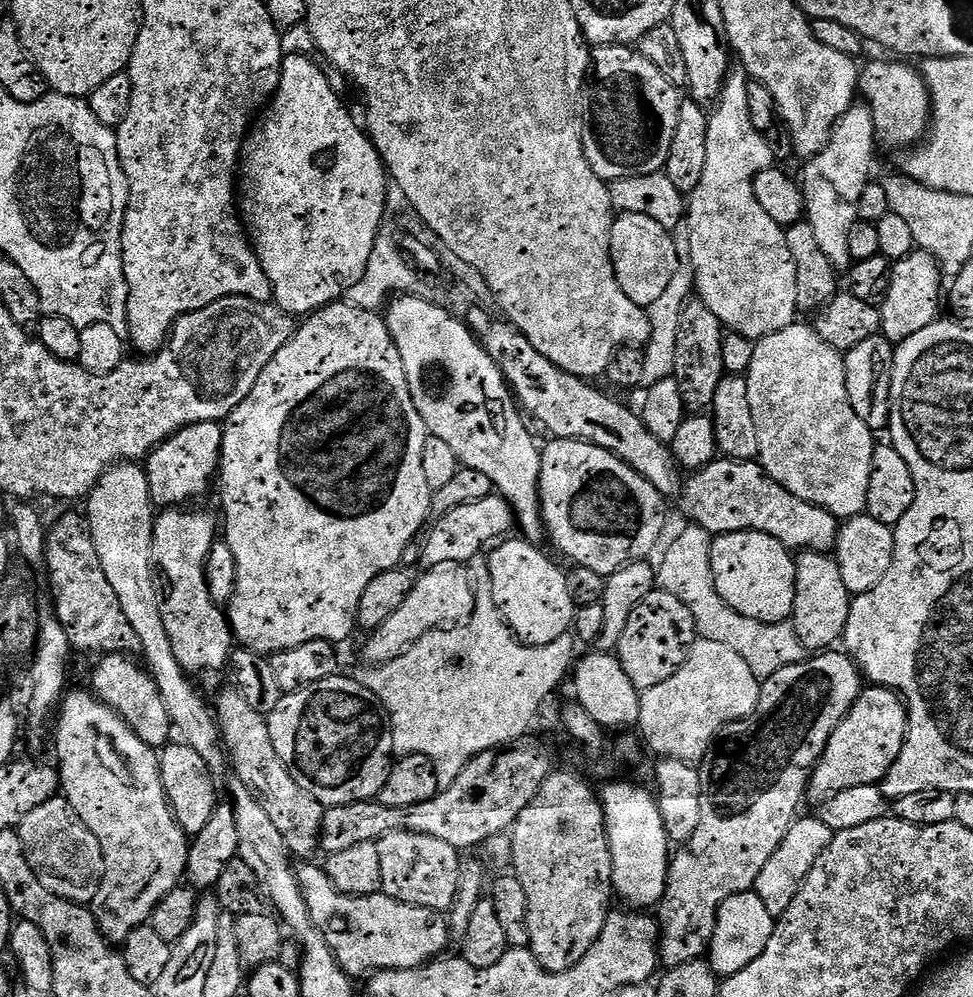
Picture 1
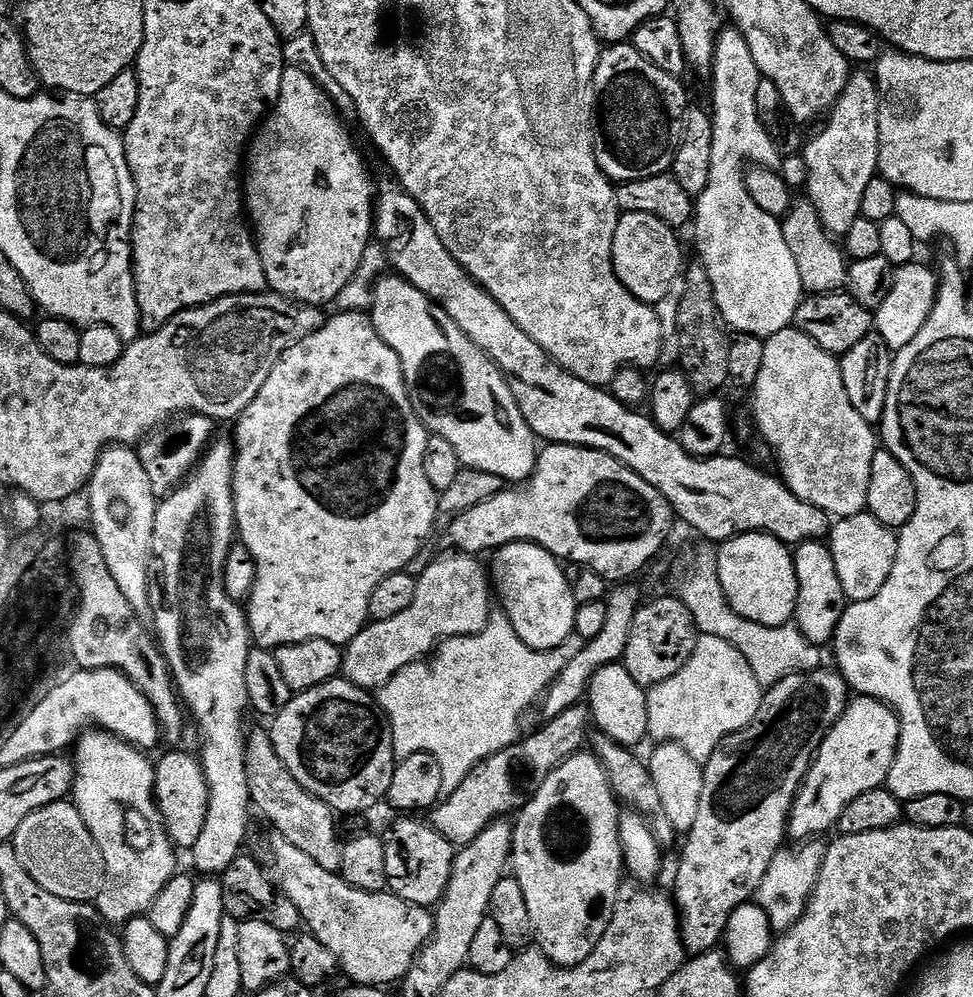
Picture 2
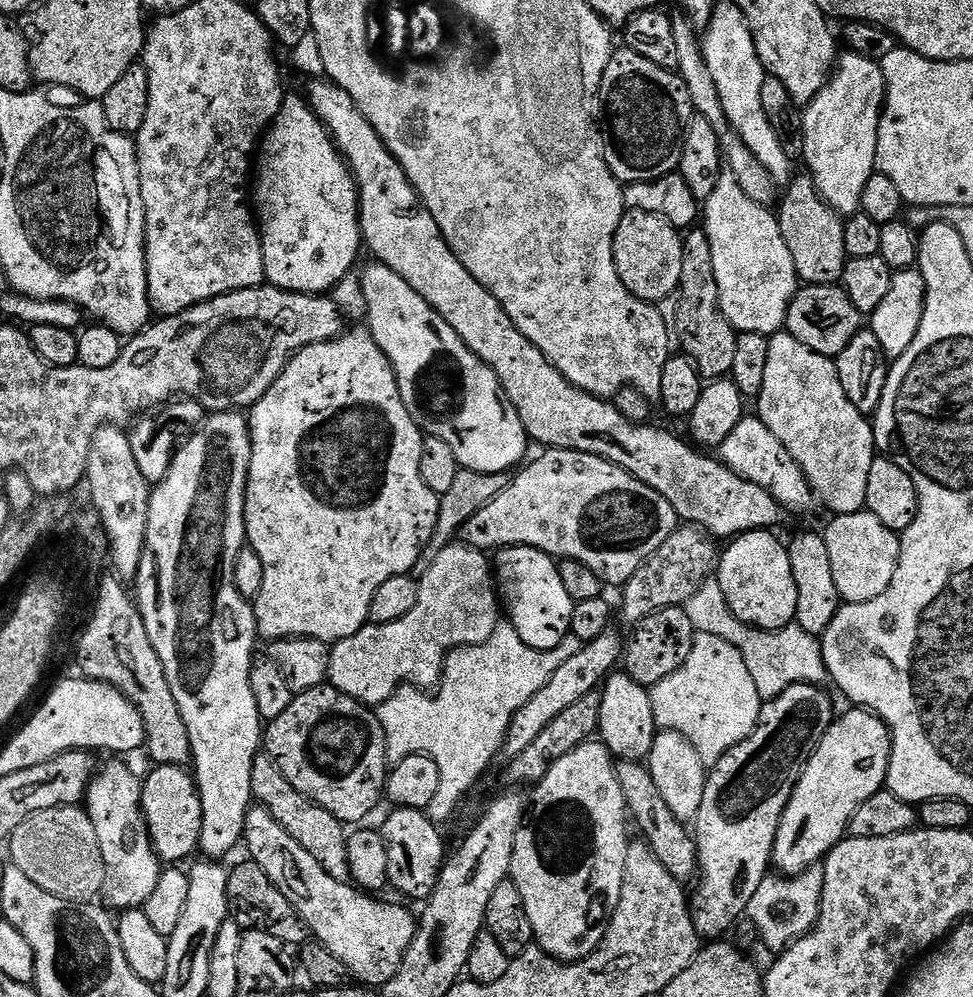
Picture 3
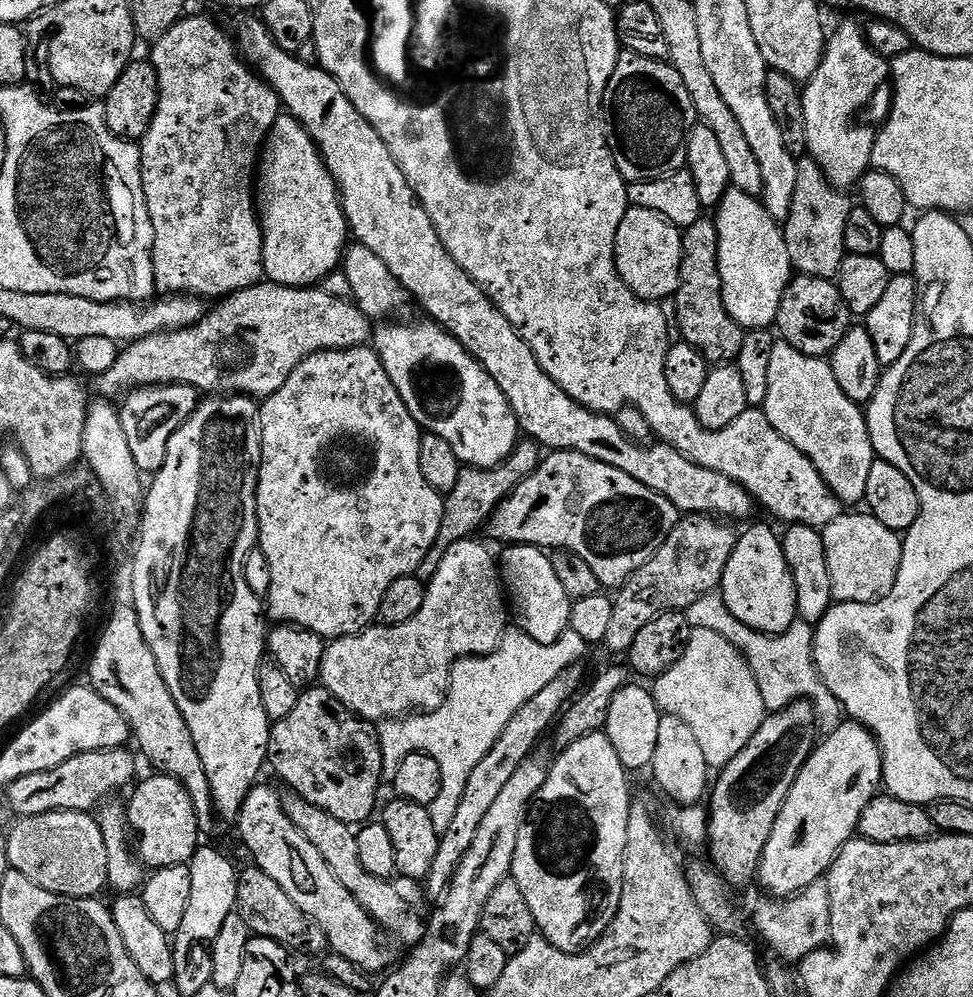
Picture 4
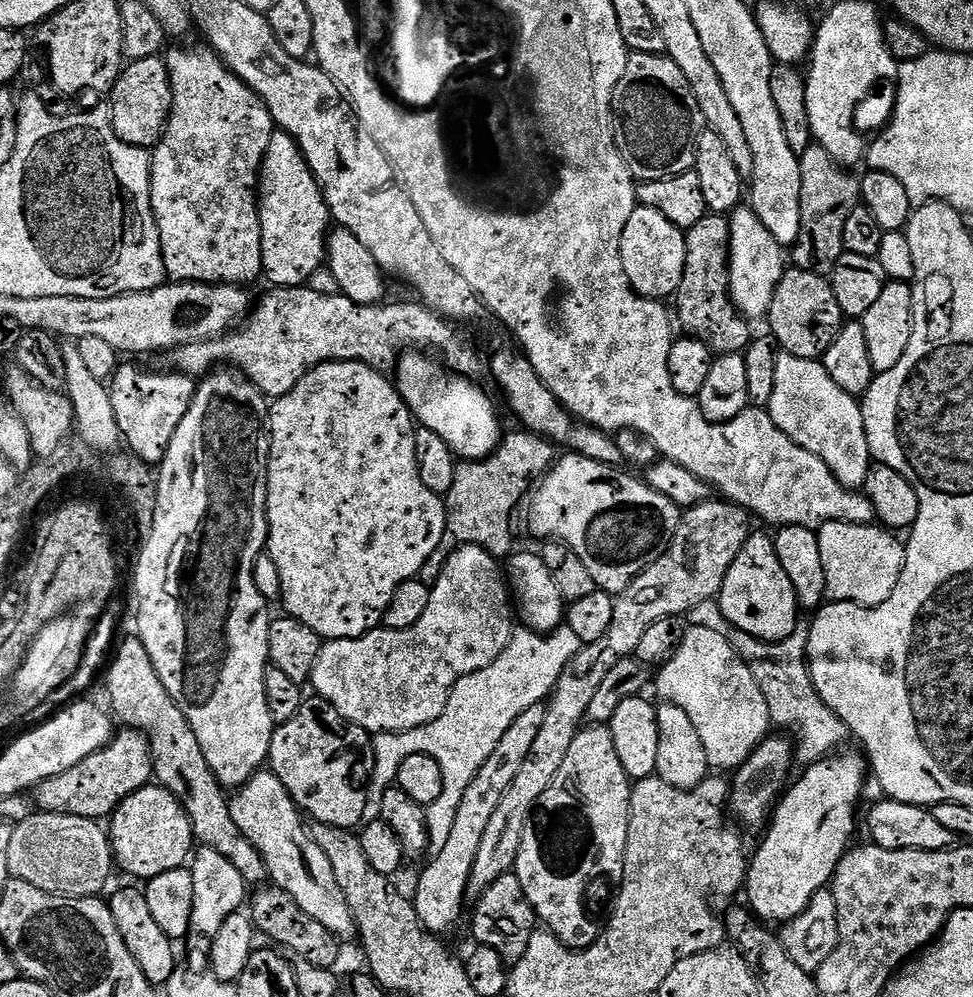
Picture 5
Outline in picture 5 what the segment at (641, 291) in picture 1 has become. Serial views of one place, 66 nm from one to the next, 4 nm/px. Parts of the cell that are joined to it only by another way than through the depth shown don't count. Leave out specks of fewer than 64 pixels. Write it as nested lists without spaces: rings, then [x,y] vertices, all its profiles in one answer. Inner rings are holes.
[[[637,205],[622,232],[622,266],[625,267],[627,280],[639,296],[648,300],[663,301],[671,299],[681,286],[685,274],[686,244],[685,231],[680,229],[658,210]]]

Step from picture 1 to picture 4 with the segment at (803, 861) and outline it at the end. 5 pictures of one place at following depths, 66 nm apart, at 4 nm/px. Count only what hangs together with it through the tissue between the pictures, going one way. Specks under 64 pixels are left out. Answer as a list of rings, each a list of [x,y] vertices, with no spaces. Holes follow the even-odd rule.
[[[827,879],[806,886],[797,896],[764,898],[756,908],[756,932],[784,960],[799,962],[829,943],[830,890]]]

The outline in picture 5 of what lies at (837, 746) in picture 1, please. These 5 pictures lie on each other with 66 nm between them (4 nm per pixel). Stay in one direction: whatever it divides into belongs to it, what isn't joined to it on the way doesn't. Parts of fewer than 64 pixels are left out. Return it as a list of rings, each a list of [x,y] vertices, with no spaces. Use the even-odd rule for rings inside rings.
[[[859,751],[843,752],[803,769],[800,781],[796,785],[793,783],[775,805],[767,825],[768,833],[757,846],[756,853],[751,853],[746,877],[746,904],[769,925],[783,926],[798,918],[798,914],[810,906],[814,894],[831,885],[838,862],[853,843],[856,803],[861,802],[864,795],[870,765]]]

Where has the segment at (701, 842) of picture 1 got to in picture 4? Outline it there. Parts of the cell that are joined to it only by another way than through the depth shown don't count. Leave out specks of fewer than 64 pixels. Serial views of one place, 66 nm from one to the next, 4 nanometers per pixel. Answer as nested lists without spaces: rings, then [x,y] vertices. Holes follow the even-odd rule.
[[[795,700],[782,711],[765,715],[762,726],[758,726],[758,734],[746,742],[746,750],[719,769],[717,776],[720,777],[717,780],[715,777],[706,804],[706,844],[712,847],[711,863],[728,881],[729,889],[744,888],[757,879],[760,859],[766,842],[770,842],[770,830],[774,830],[786,794],[790,794],[790,786],[794,786],[794,778],[798,778],[808,755],[818,743],[816,732],[816,705],[810,700]]]

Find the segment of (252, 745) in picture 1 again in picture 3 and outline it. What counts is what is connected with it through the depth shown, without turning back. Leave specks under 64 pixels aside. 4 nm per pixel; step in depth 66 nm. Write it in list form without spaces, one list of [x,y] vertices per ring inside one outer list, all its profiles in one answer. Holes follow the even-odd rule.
[[[267,754],[257,756],[254,762],[252,794],[255,803],[259,807],[270,810],[270,814],[282,826],[282,830],[286,830],[286,834],[290,834],[290,838],[294,838],[294,842],[298,842],[302,850],[310,850],[310,854],[318,858],[322,870],[326,870],[330,878],[347,881],[351,877],[352,871],[348,865],[349,833],[345,825],[341,824],[338,818],[334,818],[330,810],[318,806],[312,800],[305,798],[298,790],[294,790],[294,786],[286,782],[286,778],[278,770],[272,757]]]

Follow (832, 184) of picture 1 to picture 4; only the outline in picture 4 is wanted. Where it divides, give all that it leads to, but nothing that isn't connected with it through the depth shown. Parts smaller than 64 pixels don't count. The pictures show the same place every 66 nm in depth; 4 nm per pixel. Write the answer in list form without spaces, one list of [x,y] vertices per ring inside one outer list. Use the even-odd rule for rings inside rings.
[[[848,20],[827,37],[824,57],[812,79],[803,85],[806,110],[807,155],[826,174],[830,183],[841,190],[852,190],[872,168],[876,141],[873,129],[856,124],[856,115],[876,96],[876,91],[890,80],[889,61],[883,60],[868,45],[864,28]]]

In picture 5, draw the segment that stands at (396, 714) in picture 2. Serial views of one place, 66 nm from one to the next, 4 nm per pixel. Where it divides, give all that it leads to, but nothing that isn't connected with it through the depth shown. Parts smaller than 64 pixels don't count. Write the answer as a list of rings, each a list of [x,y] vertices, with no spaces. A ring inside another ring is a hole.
[[[520,626],[515,629],[502,654],[490,666],[477,672],[466,674],[452,687],[446,710],[434,722],[418,726],[409,732],[381,732],[372,741],[374,746],[374,770],[368,784],[366,809],[363,823],[380,819],[382,799],[398,778],[398,770],[410,754],[426,754],[442,766],[442,795],[438,802],[427,805],[428,833],[433,853],[446,846],[454,827],[454,817],[470,782],[482,770],[482,762],[498,747],[502,734],[510,730],[514,718],[530,706],[544,704],[556,687],[562,670],[580,653],[582,645],[578,634],[566,626],[555,628],[553,632],[541,634]]]

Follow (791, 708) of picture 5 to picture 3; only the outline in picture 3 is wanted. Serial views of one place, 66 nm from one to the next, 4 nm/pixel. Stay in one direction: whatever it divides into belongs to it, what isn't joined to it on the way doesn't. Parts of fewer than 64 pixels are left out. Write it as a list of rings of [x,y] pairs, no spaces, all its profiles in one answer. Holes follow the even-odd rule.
[[[714,578],[705,580],[682,607],[686,618],[690,618],[693,633],[714,634],[714,638],[730,642],[730,646],[742,654],[742,662],[746,662],[746,670],[750,670],[750,678],[754,678],[761,701],[778,698],[782,690],[795,684],[820,686],[825,683],[823,680],[829,679],[828,667],[824,665],[824,650],[817,637],[806,634],[806,630],[799,628],[795,622],[773,632],[742,622],[732,613],[730,606],[726,606],[726,594],[722,594],[722,586]]]

